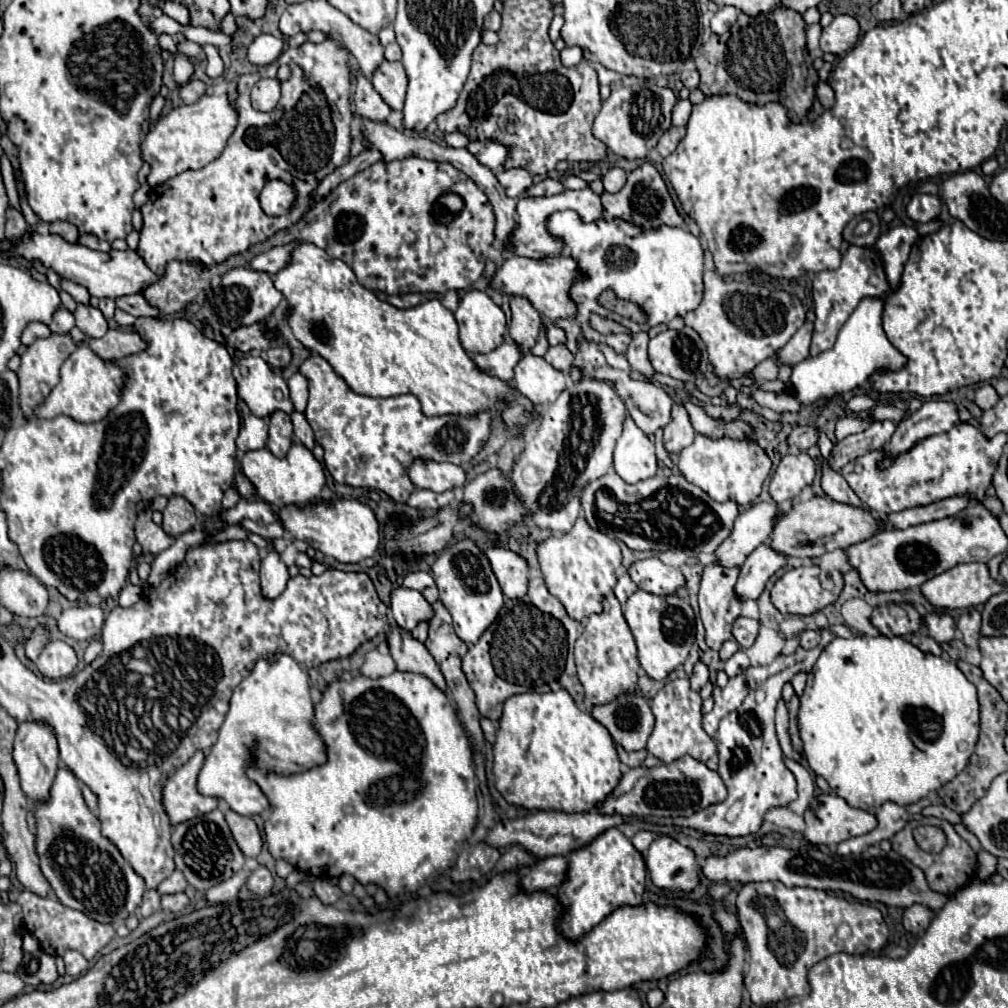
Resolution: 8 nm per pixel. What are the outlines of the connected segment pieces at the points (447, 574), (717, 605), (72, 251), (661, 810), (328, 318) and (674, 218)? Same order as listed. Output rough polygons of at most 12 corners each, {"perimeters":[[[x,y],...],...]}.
{"perimeters":[[[475,542],[431,566],[455,634],[475,644],[505,596]],[[741,566],[703,568],[699,608],[707,646],[731,638],[743,602]],[[53,234],[15,252],[41,260],[95,298],[145,292],[159,276],[135,250],[109,254]],[[695,758],[621,776],[597,808],[621,816],[691,816],[727,796]],[[301,244],[275,286],[289,328],[363,396],[425,416],[503,404],[539,420],[463,350],[437,298],[399,310]],[[651,162],[617,194],[603,192],[603,218],[647,228],[683,226]]]}

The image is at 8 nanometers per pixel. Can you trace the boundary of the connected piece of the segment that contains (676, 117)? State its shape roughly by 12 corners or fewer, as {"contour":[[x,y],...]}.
{"contour":[[679,100],[673,110],[673,124],[685,126],[693,104]]}

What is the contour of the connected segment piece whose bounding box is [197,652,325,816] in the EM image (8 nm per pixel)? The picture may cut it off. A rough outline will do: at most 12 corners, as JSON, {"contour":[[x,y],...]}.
{"contour":[[257,660],[233,690],[199,794],[243,816],[269,808],[245,776],[325,762],[309,674]]}

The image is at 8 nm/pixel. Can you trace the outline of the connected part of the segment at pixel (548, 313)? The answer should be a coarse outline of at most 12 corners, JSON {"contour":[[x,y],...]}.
{"contour":[[509,256],[491,284],[547,320],[575,318],[569,256]]}

